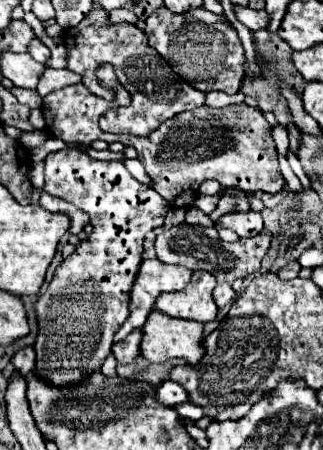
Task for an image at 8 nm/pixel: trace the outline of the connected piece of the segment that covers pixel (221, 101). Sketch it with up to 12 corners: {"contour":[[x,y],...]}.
{"contour":[[219,90],[207,94],[207,106],[223,108],[239,104],[245,94],[223,94]]}

